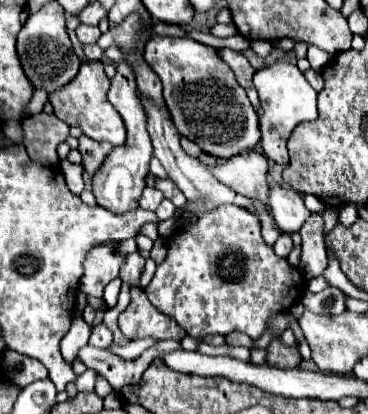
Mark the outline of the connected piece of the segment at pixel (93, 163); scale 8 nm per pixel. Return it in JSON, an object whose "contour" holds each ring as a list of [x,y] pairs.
{"contour":[[[84,135],[78,141],[80,141],[78,151],[82,153],[82,167],[92,177],[102,167],[106,155],[112,151],[112,145],[106,141],[94,141]]]}

